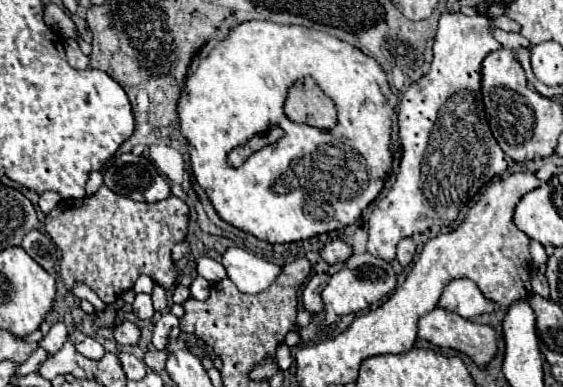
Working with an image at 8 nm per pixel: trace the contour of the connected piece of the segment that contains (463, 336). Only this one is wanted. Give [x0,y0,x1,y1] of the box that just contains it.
[419,308,497,366]

